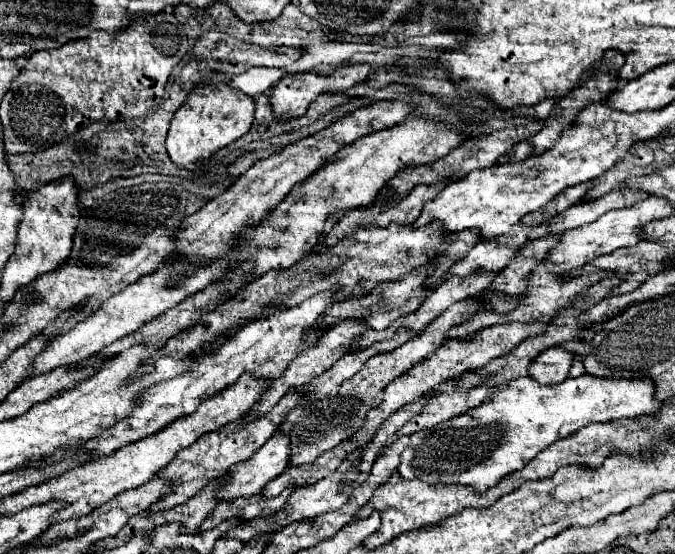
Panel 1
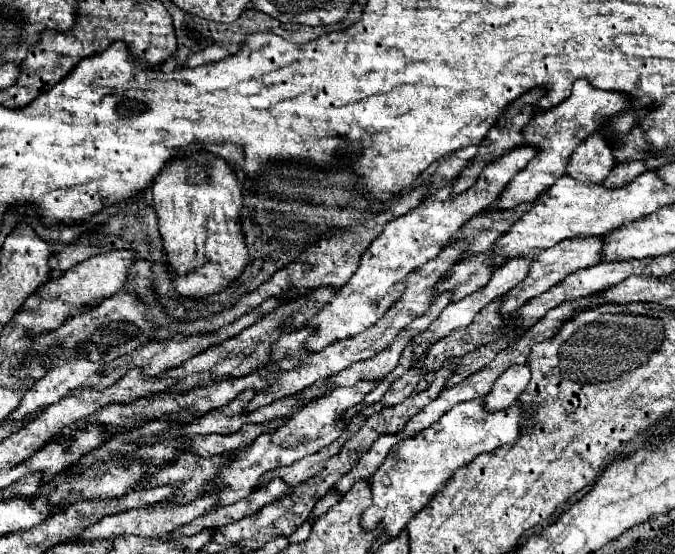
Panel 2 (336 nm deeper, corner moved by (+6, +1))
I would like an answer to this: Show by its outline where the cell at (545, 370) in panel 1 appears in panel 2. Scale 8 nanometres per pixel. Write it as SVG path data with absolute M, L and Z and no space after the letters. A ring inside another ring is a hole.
M516 364L510 366L494 384L492 392L484 398L486 410L504 410L512 406L518 396L524 392L524 388L530 382L530 366L528 364Z

